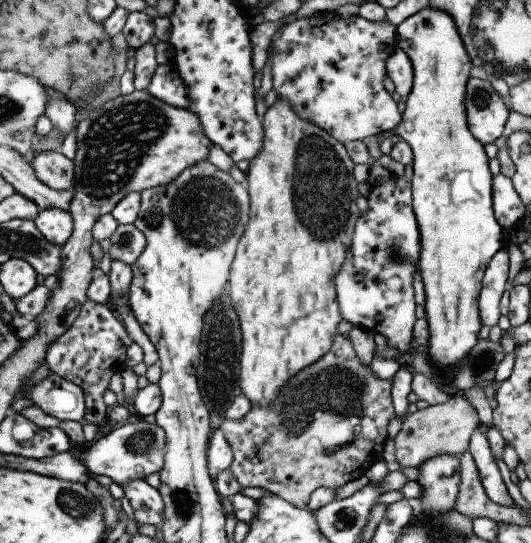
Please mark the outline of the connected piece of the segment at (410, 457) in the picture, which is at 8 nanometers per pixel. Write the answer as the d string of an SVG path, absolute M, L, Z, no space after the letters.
M461 393L450 397L448 402L430 405L410 414L403 420L395 437L396 462L400 468L419 468L426 460L440 454L462 454L468 449L470 438L480 430L481 420L471 402Z

